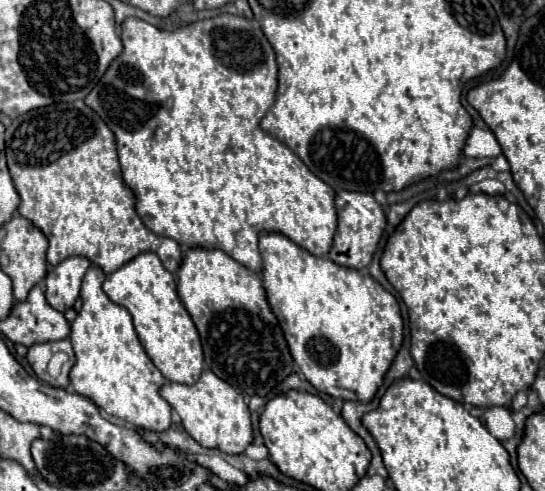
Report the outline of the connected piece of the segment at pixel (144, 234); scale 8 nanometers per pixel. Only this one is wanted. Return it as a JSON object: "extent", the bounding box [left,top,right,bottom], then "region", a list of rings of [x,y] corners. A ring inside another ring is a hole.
{"extent":[6,101,182,275],"region":[[[84,101],[54,103],[12,119],[6,129],[6,157],[14,187],[20,195],[18,215],[32,221],[46,235],[50,243],[46,259],[50,265],[58,265],[66,257],[80,255],[110,275],[138,253],[152,251],[162,259],[168,271],[174,273],[178,269],[182,261],[180,245],[170,237],[154,235],[142,225],[134,211],[134,195],[122,181],[114,135]]]}

